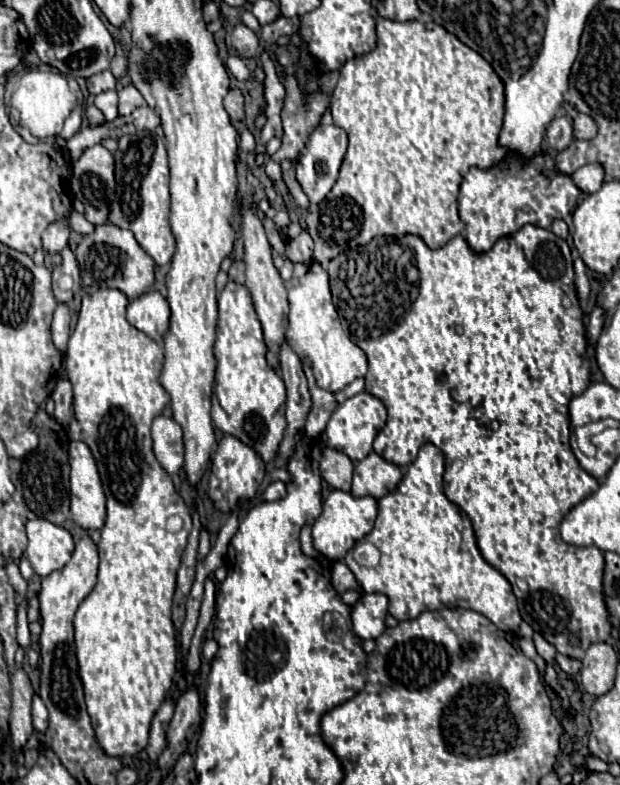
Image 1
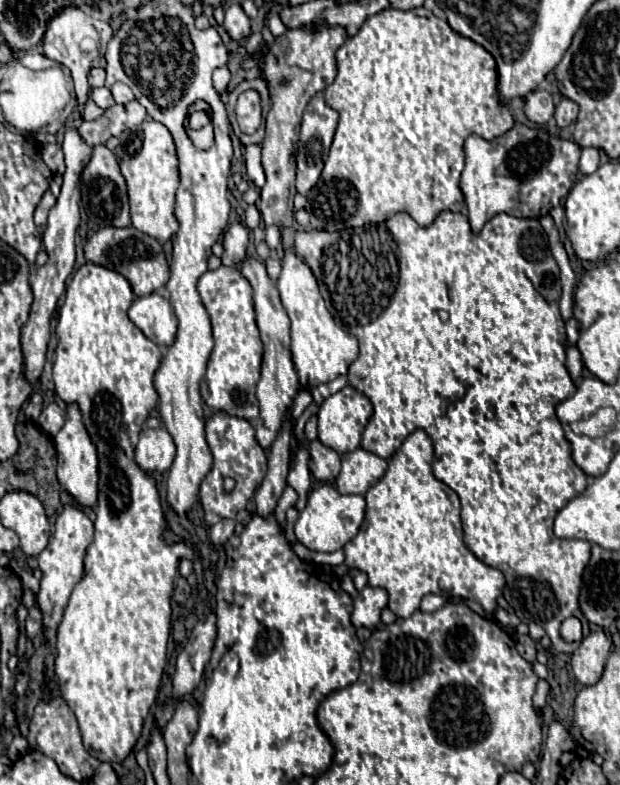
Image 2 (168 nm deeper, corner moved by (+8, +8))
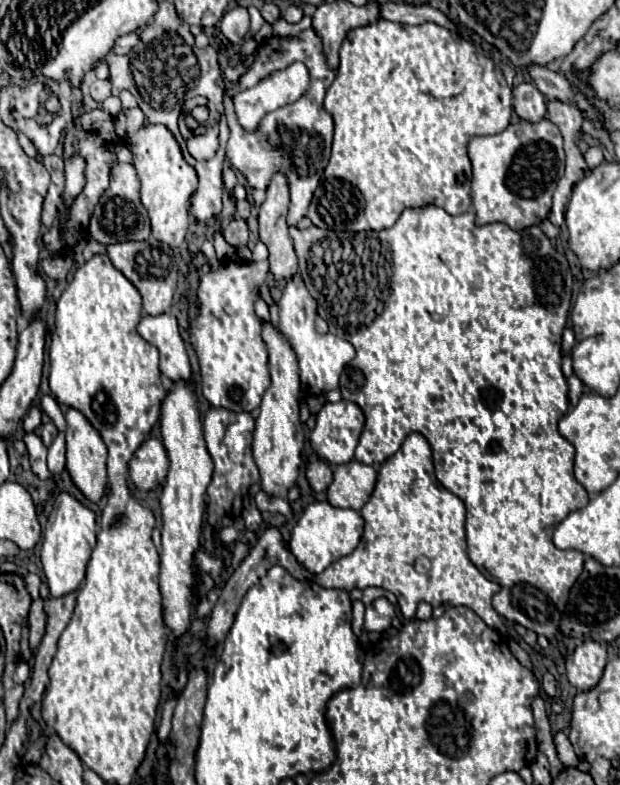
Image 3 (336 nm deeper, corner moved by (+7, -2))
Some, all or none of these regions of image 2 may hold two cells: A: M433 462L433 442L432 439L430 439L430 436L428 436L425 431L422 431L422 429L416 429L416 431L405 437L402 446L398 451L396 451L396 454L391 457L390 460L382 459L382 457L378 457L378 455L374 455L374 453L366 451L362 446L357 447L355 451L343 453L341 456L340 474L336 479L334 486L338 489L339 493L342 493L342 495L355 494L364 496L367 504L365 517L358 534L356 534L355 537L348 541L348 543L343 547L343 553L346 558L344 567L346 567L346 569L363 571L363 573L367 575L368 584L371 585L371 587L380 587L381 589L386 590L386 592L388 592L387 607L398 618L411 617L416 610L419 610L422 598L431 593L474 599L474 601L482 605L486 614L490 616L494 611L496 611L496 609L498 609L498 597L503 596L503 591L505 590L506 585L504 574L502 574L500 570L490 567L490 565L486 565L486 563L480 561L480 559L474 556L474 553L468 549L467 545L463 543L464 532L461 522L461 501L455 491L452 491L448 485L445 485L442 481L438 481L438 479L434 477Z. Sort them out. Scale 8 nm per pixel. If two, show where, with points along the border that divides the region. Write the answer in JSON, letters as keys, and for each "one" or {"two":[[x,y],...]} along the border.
{"A":{"two":[[387,460],[386,469],[381,477],[363,495]]}}

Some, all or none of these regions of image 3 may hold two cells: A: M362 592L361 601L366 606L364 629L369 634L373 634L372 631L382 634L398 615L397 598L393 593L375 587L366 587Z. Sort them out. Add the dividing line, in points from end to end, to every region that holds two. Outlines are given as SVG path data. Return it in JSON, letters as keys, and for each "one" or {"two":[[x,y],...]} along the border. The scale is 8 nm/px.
{"A":{"two":[[366,607],[377,597],[384,596],[396,609]]}}

